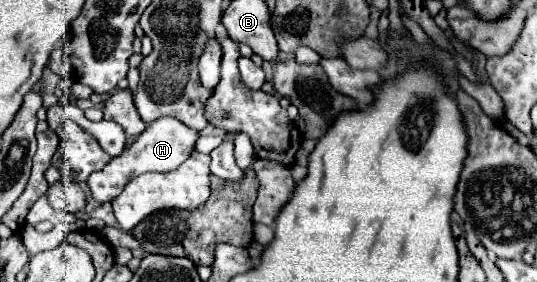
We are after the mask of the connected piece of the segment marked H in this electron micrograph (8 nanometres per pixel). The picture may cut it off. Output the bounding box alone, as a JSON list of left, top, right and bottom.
[88,117,198,201]

